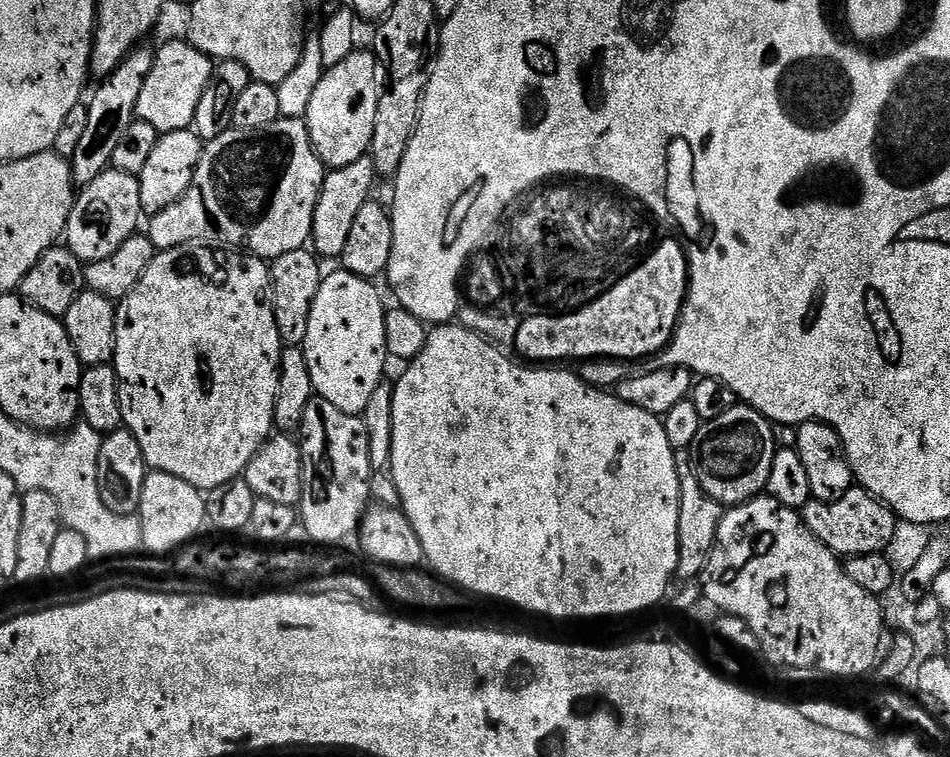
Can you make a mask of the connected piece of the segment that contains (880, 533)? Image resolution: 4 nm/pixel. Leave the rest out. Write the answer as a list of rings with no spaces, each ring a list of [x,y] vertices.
[[[853,486],[843,498],[838,498],[838,502],[823,504],[817,500],[809,500],[802,515],[804,525],[840,558],[883,553],[894,538],[898,523],[898,517],[891,508],[859,486]]]

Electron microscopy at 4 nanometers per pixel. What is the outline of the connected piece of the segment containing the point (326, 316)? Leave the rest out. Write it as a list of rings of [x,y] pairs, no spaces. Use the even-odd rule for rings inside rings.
[[[343,270],[321,279],[310,310],[310,330],[302,345],[315,395],[326,398],[351,416],[366,410],[370,396],[385,379],[387,352],[386,305],[376,293],[377,285]]]

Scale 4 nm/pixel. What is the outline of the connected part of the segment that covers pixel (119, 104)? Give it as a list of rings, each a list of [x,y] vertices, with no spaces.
[[[145,46],[137,47],[131,55],[126,57],[108,76],[103,77],[100,89],[93,94],[88,104],[90,122],[86,126],[86,134],[82,142],[78,142],[78,150],[70,158],[72,165],[72,183],[77,189],[90,186],[98,174],[109,171],[114,149],[118,147],[118,141],[133,120],[137,119],[136,107],[138,106],[139,94],[149,78],[151,68],[154,66],[154,52]]]

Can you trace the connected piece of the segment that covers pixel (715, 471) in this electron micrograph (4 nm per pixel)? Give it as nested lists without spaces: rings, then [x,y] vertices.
[[[737,406],[726,410],[722,418],[703,421],[698,430],[698,438],[694,438],[690,449],[692,468],[696,471],[698,482],[710,498],[714,498],[725,506],[745,504],[753,500],[767,489],[770,478],[770,466],[774,462],[774,454],[778,447],[778,441],[774,433],[774,425],[771,420],[766,419],[761,412],[747,406]]]

